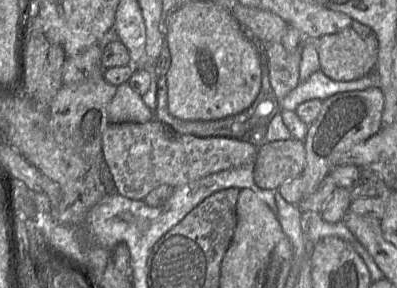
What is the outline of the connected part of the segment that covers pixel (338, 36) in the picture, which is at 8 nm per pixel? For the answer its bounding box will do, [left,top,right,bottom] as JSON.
[317,27,378,81]

